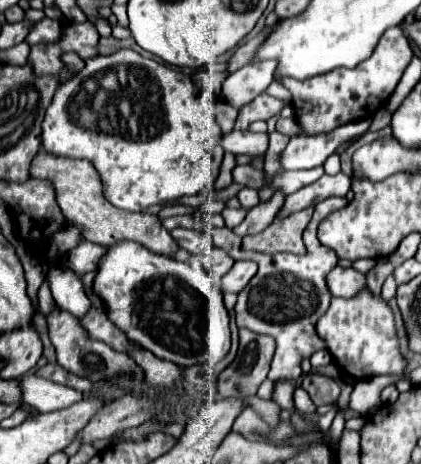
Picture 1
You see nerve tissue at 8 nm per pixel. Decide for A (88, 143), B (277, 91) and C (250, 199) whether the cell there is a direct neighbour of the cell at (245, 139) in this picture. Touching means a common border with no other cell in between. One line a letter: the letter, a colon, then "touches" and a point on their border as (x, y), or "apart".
A: touches (220, 144)
B: apart
C: apart

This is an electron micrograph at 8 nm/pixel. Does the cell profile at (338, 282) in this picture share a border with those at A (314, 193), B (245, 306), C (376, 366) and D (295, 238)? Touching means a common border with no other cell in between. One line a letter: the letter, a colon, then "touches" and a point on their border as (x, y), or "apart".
A: apart
B: touches (326, 282)
C: touches (348, 297)
D: apart

